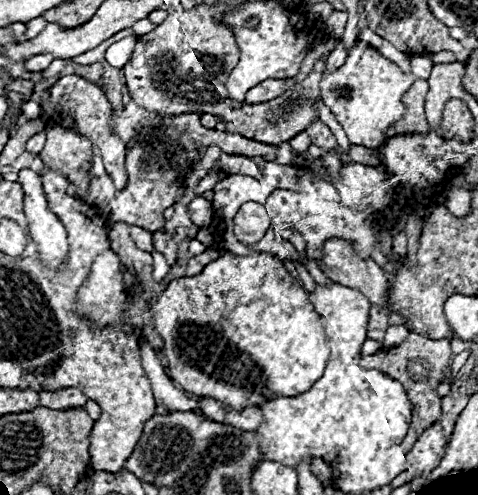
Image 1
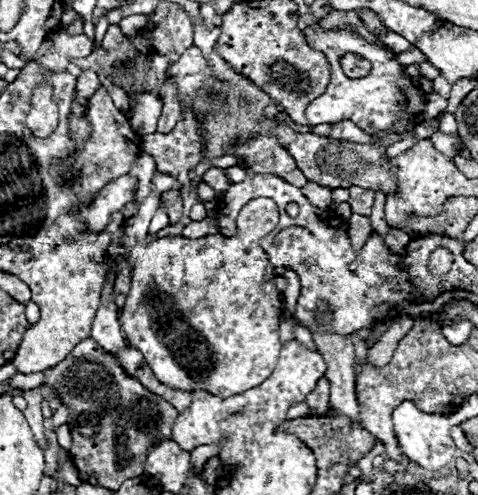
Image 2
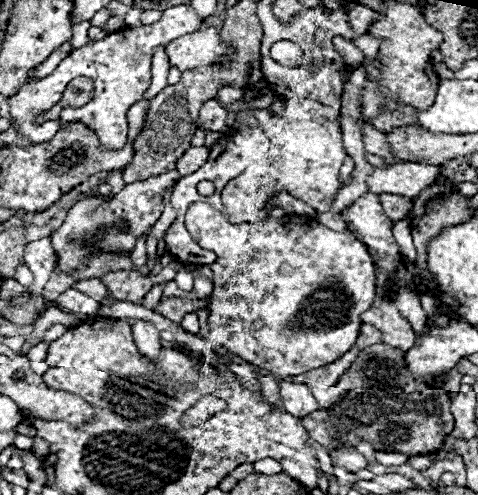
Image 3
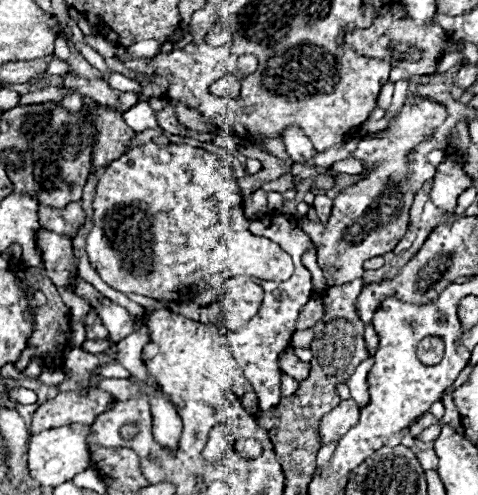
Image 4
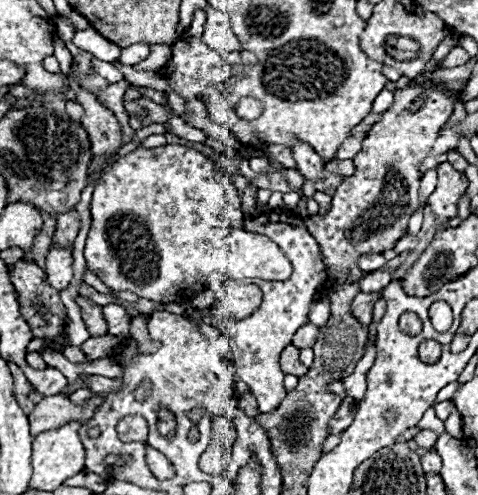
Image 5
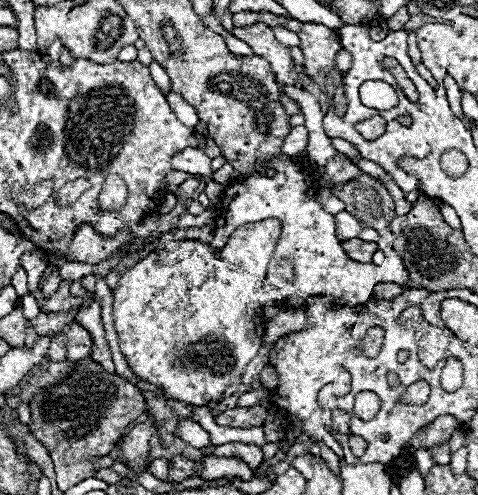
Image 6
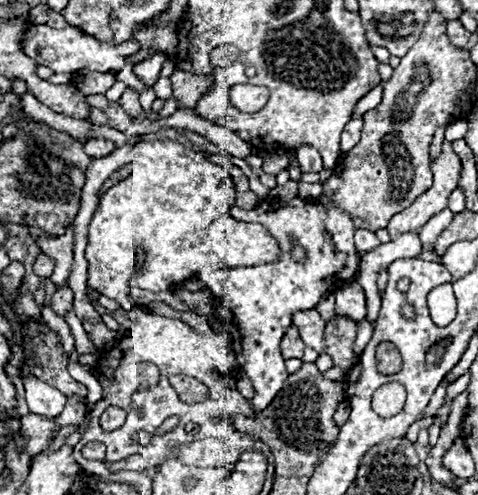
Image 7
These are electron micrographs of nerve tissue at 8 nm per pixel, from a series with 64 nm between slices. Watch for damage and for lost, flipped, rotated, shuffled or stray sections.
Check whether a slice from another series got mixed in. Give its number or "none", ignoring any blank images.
none

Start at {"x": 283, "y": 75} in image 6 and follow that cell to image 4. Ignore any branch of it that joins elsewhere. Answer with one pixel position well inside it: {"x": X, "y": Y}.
{"x": 453, "y": 181}

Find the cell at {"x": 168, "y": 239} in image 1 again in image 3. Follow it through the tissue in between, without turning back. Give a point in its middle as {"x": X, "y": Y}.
{"x": 174, "y": 307}

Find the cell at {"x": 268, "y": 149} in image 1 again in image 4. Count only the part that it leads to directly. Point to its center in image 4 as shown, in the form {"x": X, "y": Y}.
{"x": 369, "y": 219}

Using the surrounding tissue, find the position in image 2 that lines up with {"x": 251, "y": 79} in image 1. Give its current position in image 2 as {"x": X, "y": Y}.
{"x": 328, "y": 117}

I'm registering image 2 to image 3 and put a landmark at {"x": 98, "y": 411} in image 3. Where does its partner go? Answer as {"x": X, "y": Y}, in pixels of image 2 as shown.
{"x": 47, "y": 138}

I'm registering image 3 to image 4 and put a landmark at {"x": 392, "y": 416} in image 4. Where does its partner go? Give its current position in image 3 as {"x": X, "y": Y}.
{"x": 137, "y": 39}

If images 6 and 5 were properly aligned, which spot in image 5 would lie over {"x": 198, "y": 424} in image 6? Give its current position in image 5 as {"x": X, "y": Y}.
{"x": 69, "y": 276}

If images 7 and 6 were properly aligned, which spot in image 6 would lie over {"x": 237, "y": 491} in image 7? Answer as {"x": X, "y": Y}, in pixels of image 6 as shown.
{"x": 477, "y": 337}

